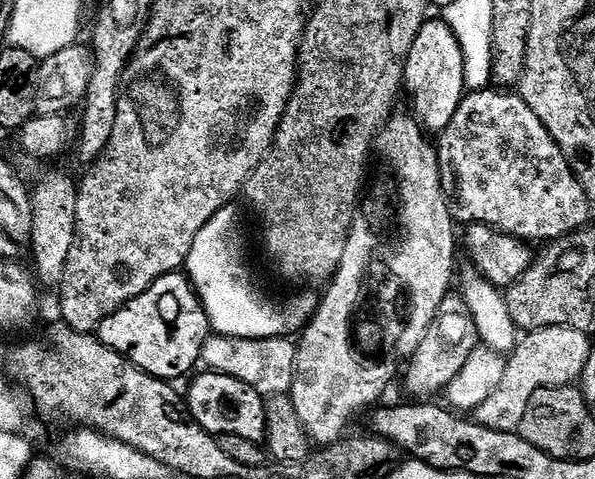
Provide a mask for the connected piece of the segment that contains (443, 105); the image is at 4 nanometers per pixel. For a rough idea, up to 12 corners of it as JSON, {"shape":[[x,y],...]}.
{"shape":[[427,20],[404,90],[427,131],[448,128],[467,88],[462,49]]}

